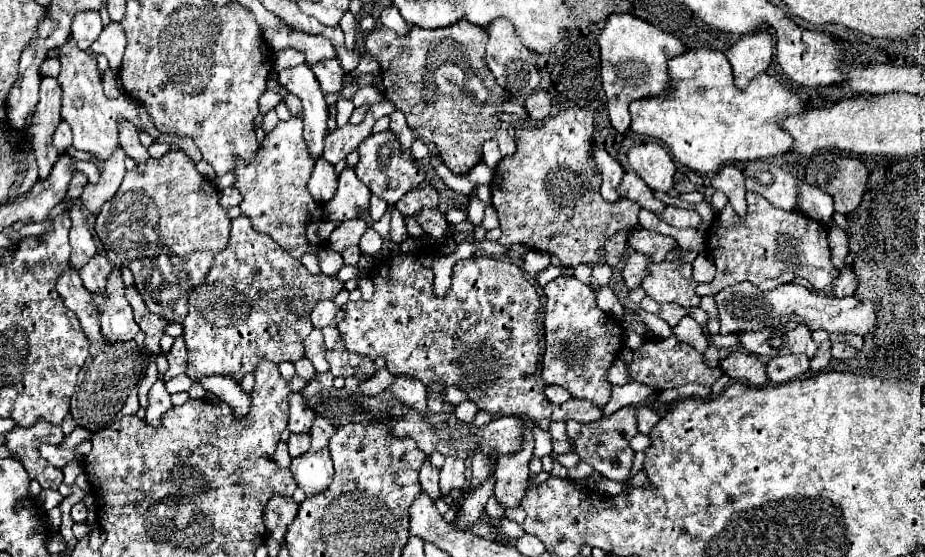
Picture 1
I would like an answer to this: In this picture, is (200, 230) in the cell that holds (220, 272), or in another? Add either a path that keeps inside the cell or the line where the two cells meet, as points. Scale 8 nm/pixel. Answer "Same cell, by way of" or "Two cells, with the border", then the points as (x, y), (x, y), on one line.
Two cells, with the border (197, 287), (206, 281), (207, 275), (209, 275), (214, 263), (215, 255), (219, 254), (228, 245), (232, 232)

